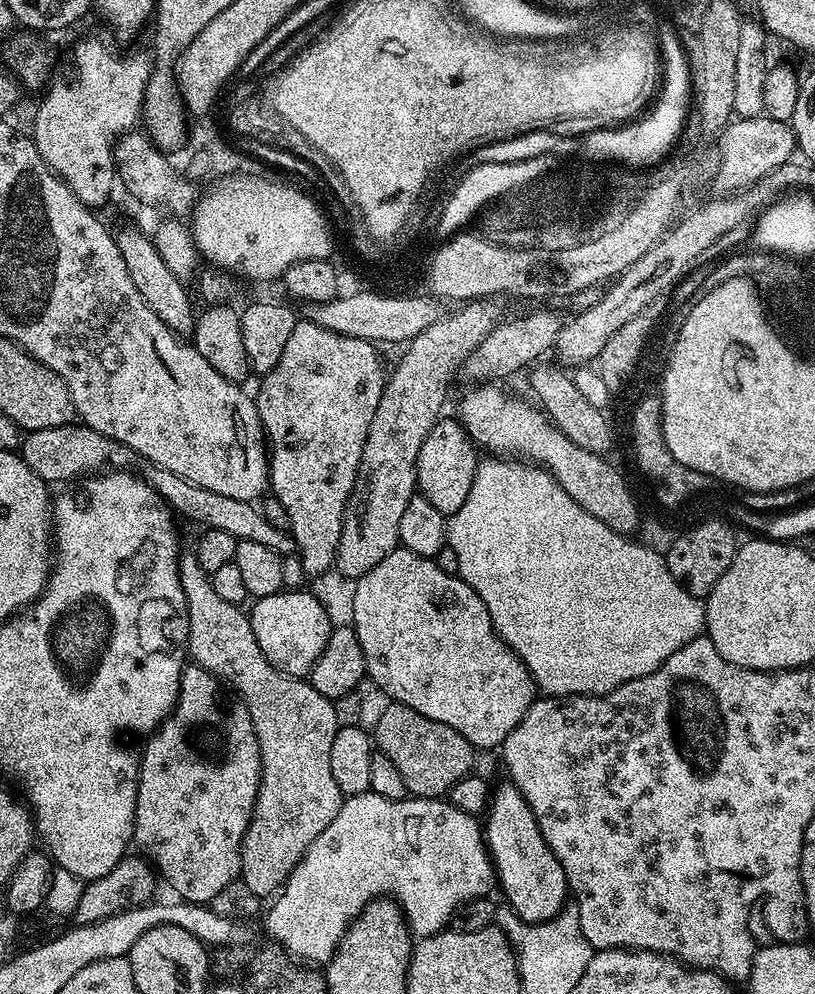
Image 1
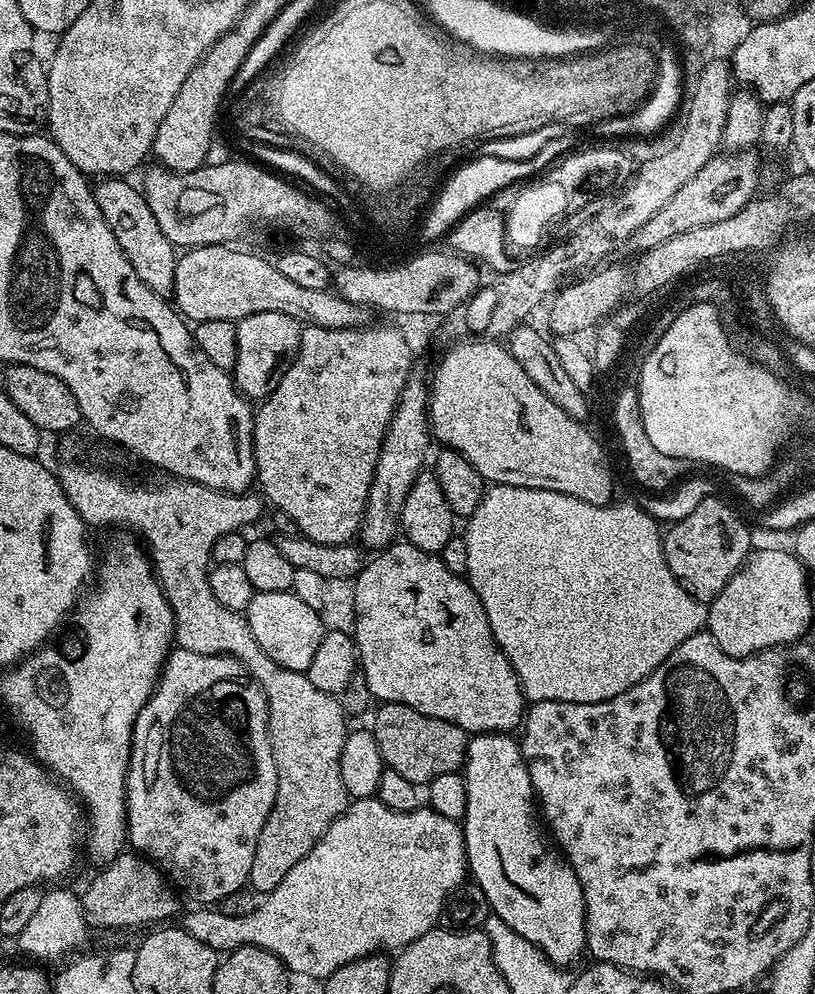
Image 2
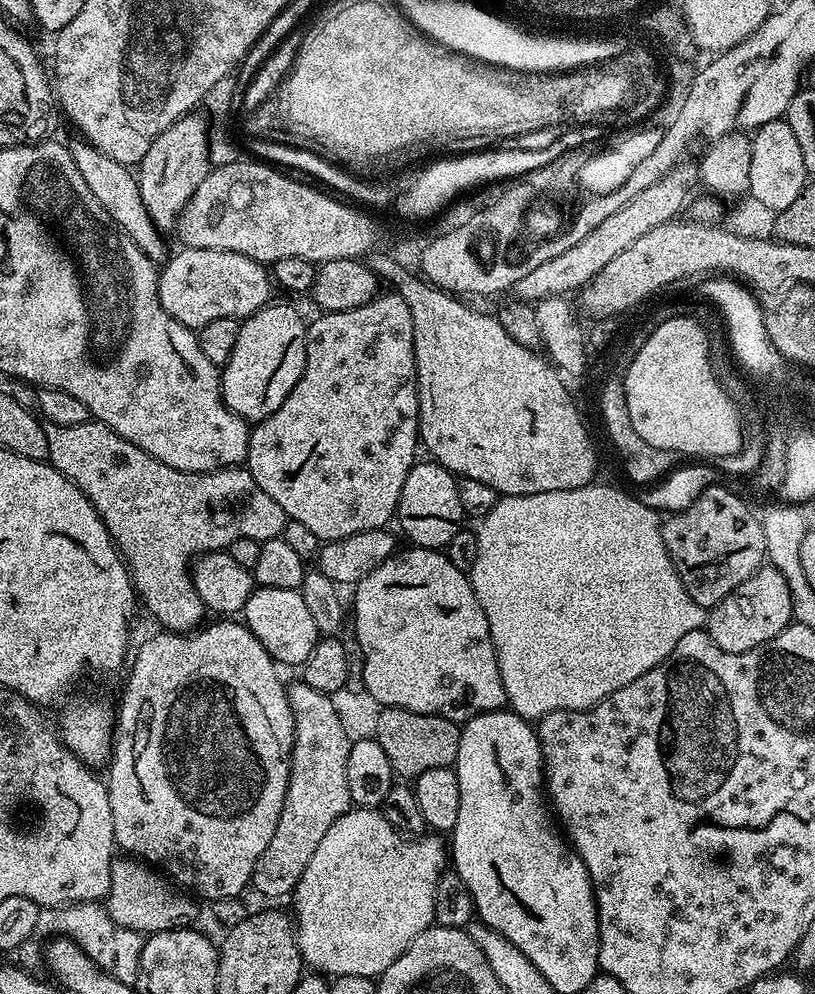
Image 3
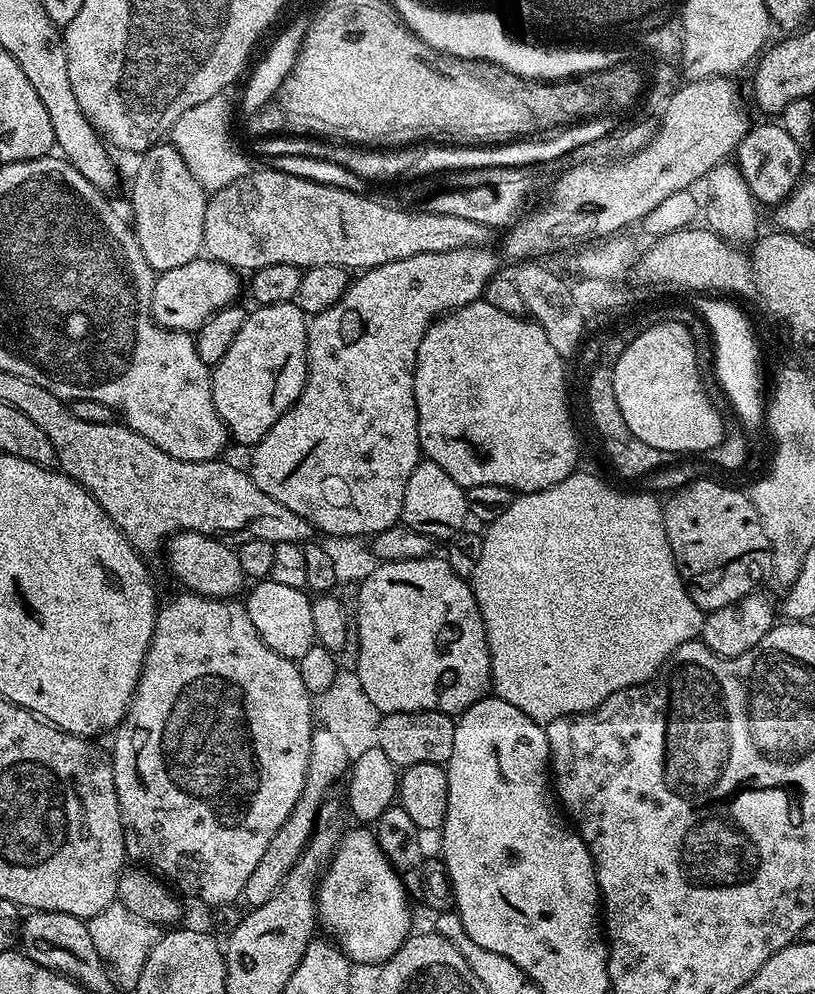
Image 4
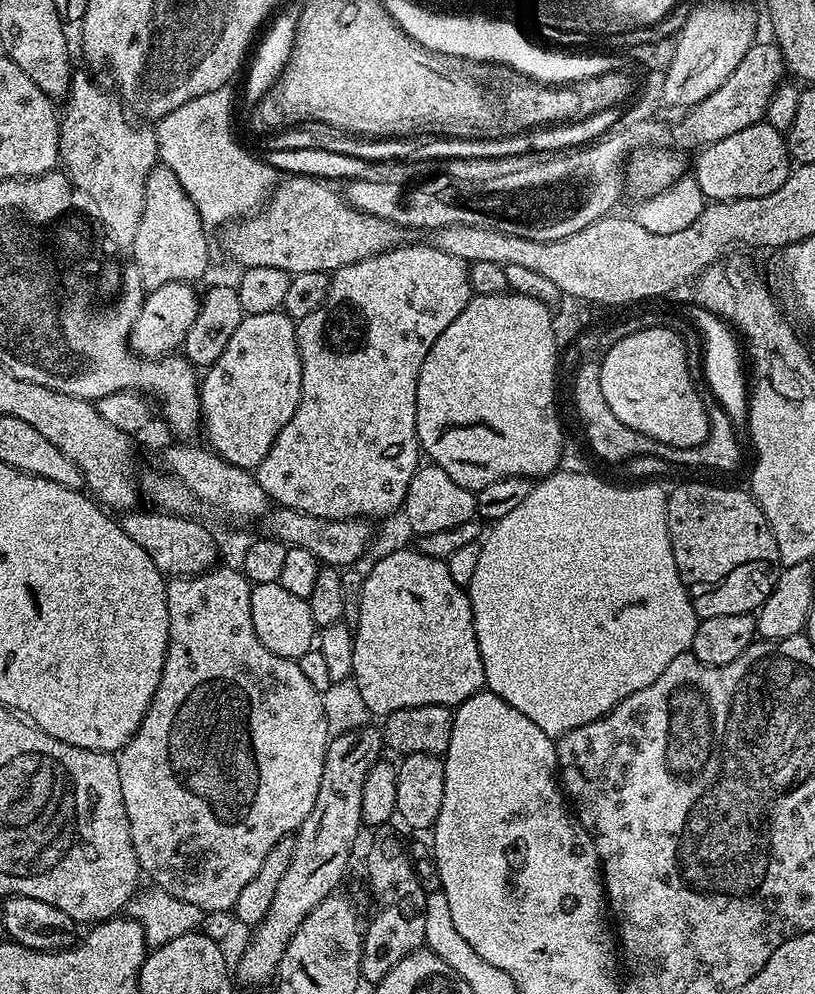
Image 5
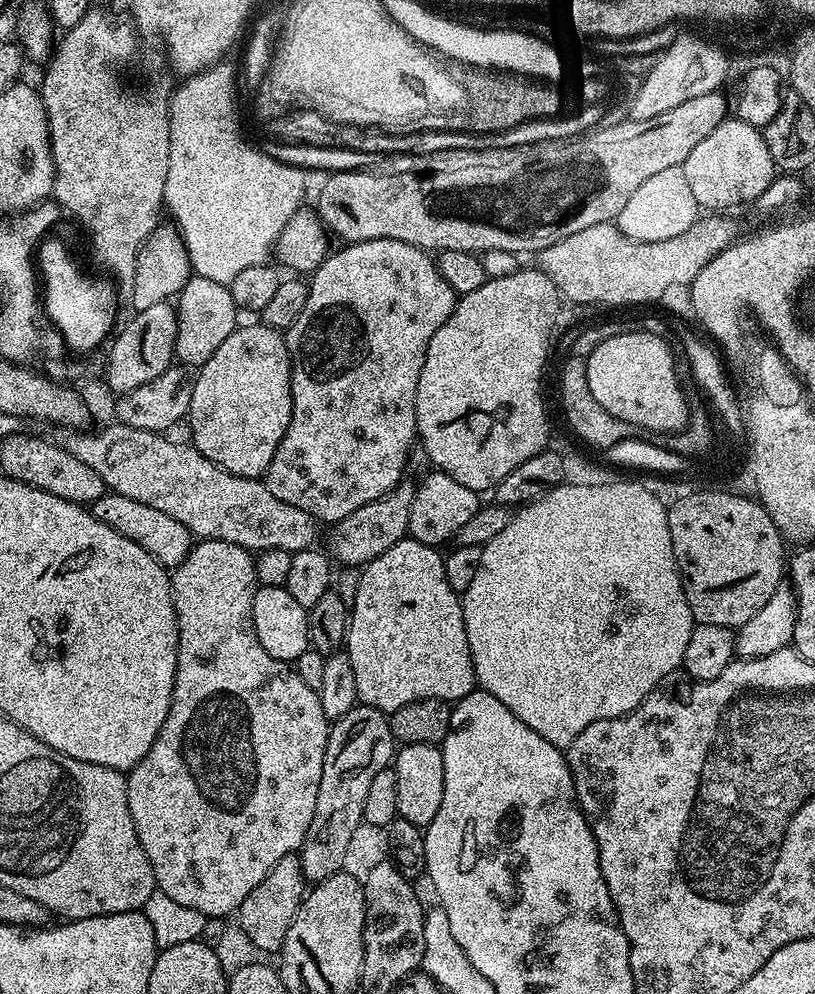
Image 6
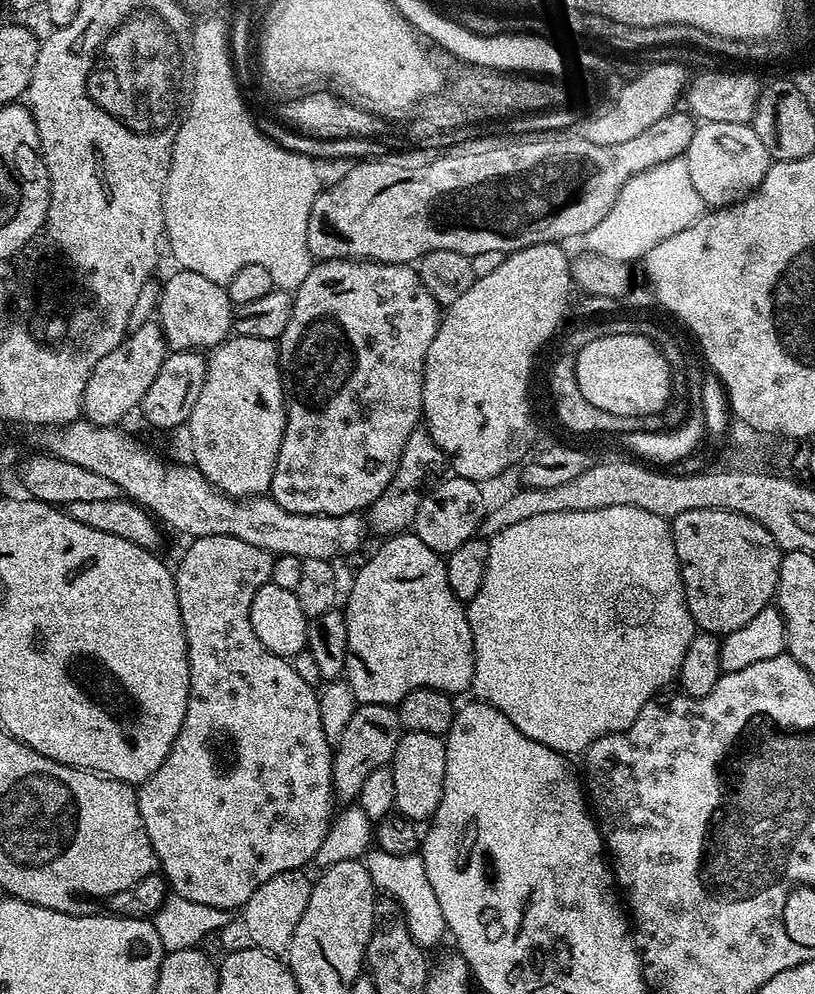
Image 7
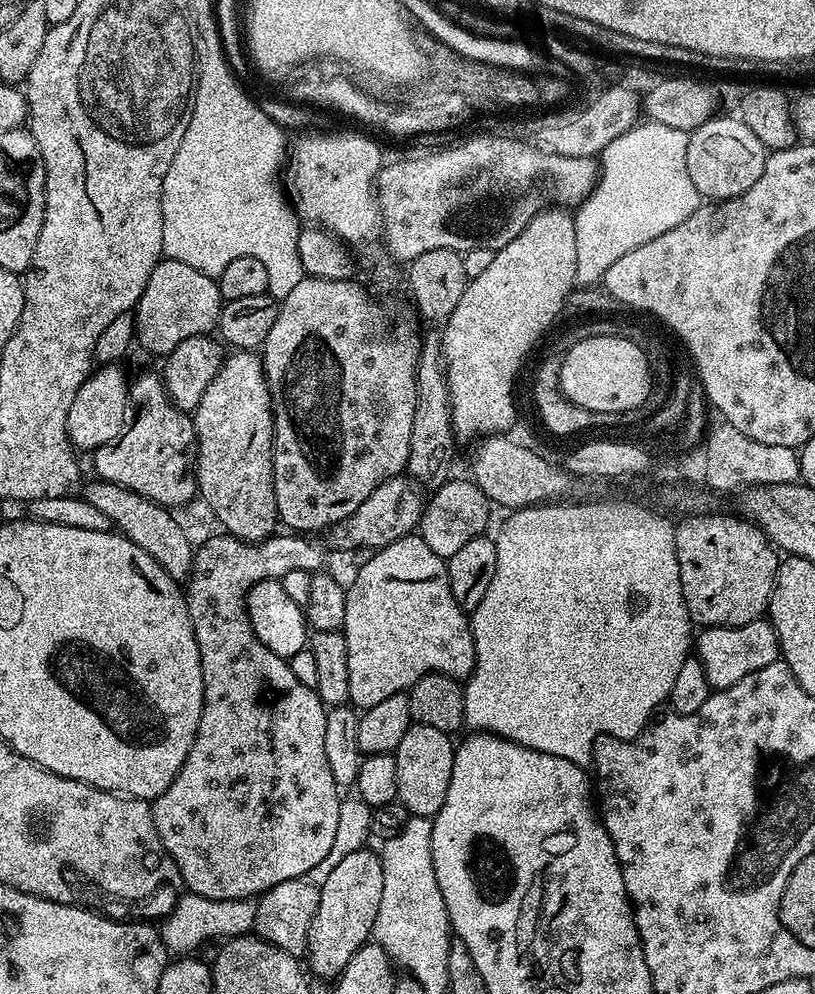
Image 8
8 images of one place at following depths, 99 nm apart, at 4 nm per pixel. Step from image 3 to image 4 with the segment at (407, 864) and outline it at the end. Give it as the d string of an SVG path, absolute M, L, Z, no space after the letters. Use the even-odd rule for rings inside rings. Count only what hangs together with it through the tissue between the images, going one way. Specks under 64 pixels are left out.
M356 826L356 829L345 831L328 867L324 869L316 890L316 915L327 935L348 955L353 965L383 965L397 950L404 945L409 935L408 927L412 924L412 912L408 909L408 892L401 873L392 869L392 864L381 850L375 835L367 827Z

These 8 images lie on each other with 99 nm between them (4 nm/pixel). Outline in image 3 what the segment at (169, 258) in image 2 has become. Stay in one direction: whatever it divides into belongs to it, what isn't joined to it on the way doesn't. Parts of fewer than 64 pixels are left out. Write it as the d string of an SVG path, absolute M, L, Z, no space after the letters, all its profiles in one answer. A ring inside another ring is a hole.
M76 138L76 141L70 144L70 151L74 158L74 166L78 166L78 174L86 178L86 186L90 186L94 198L102 202L102 210L106 210L112 221L124 229L126 235L134 242L134 246L138 246L138 250L146 254L146 258L153 262L163 261L166 256L166 251L164 252L166 236L154 226L146 205L142 203L142 190L137 173L127 164L114 162L110 154L102 154L102 150L98 150L83 138Z

